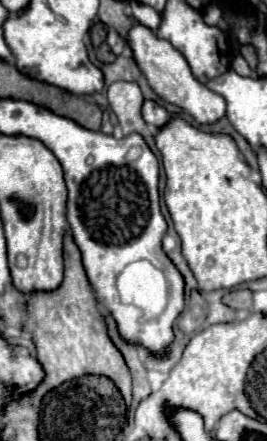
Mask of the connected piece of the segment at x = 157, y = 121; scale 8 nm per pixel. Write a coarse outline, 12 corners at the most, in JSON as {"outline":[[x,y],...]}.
{"outline":[[146,99],[142,117],[152,129],[168,121],[168,111],[156,101]]}

